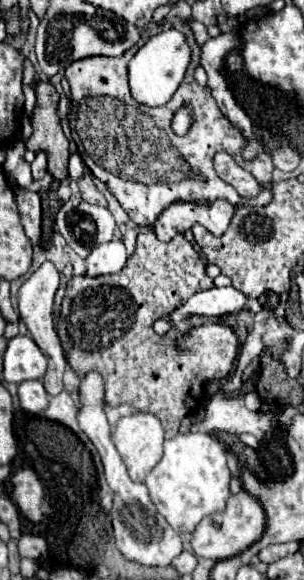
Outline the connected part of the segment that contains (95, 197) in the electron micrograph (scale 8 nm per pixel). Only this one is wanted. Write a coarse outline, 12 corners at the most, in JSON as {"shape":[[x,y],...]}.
{"shape":[[91,176],[79,180],[81,198],[89,204],[107,206]]}

